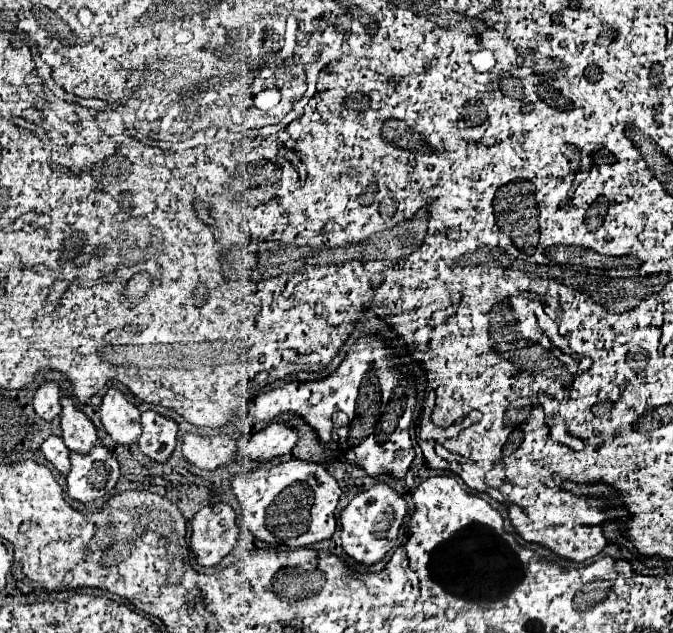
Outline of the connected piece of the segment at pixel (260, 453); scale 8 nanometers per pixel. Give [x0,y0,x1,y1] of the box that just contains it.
[240,422,298,462]

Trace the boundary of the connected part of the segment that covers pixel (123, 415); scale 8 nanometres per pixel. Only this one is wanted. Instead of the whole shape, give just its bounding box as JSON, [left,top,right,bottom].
[100,386,142,444]

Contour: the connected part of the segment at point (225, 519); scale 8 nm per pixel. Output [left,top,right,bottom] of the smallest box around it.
[192,504,240,566]

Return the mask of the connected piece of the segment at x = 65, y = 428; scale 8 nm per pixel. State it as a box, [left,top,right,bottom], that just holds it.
[60,396,98,454]

